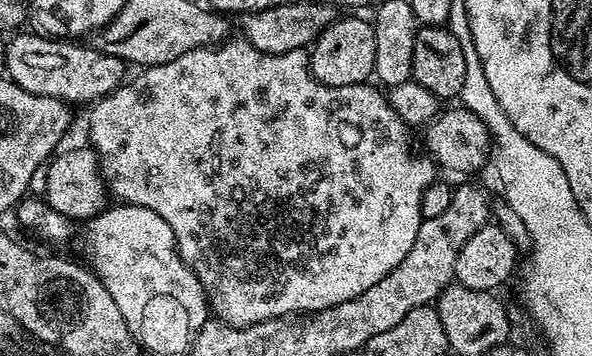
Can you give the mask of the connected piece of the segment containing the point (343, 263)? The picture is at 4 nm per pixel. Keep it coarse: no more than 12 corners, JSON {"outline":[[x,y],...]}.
{"outline":[[244,39],[93,102],[109,196],[209,312],[319,313],[412,251],[373,84]]}

